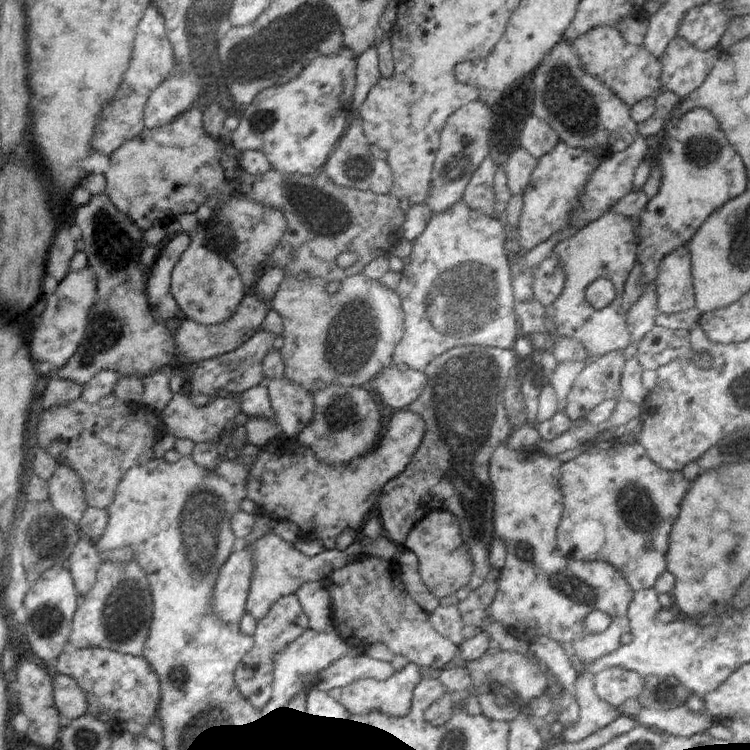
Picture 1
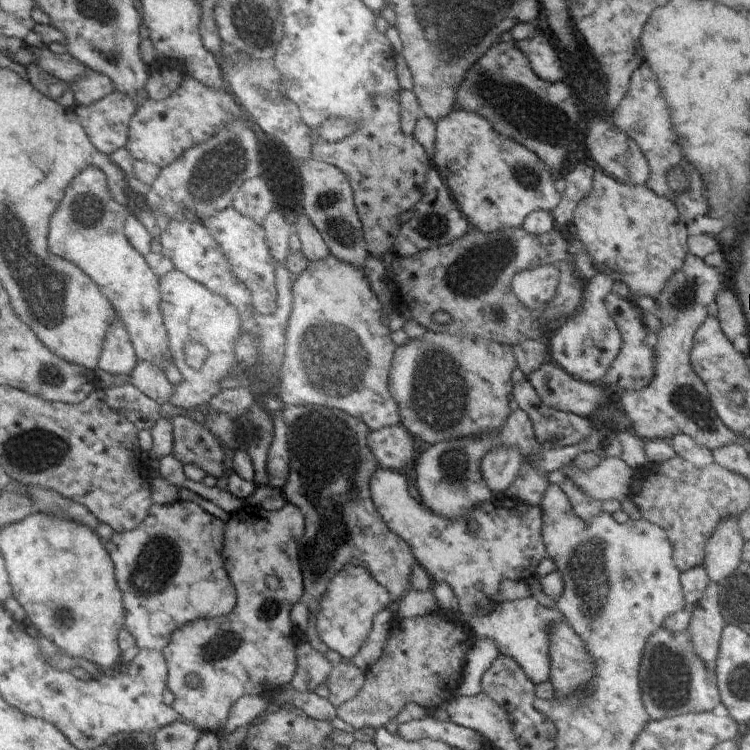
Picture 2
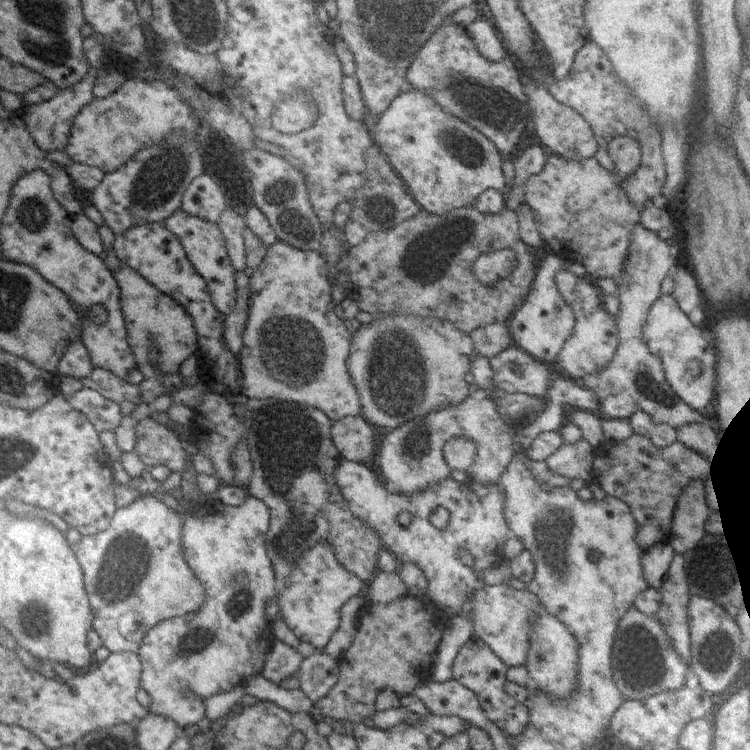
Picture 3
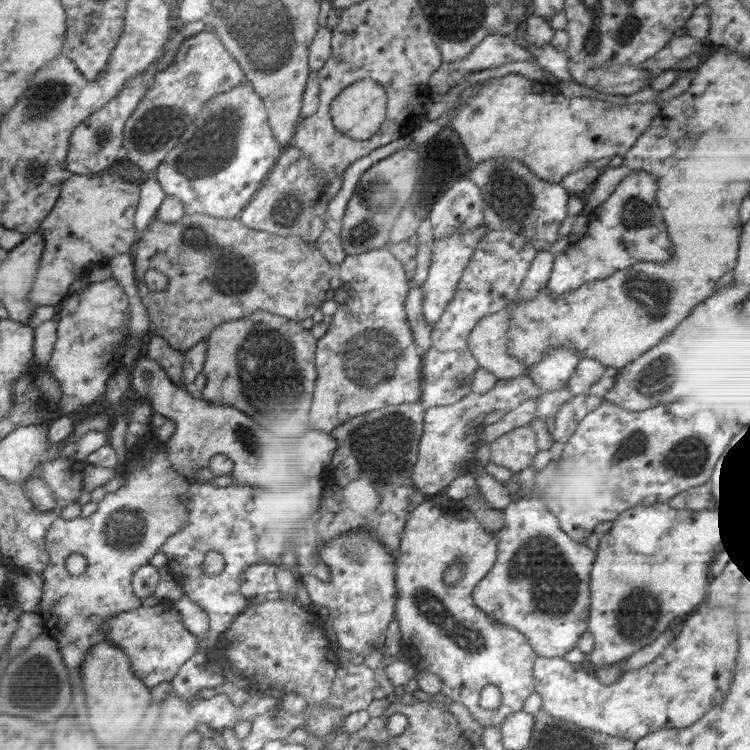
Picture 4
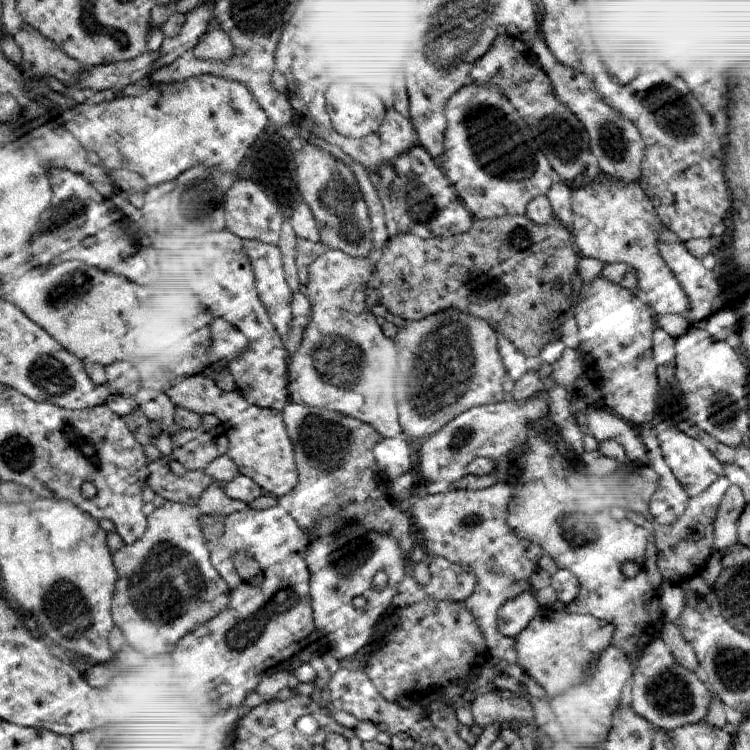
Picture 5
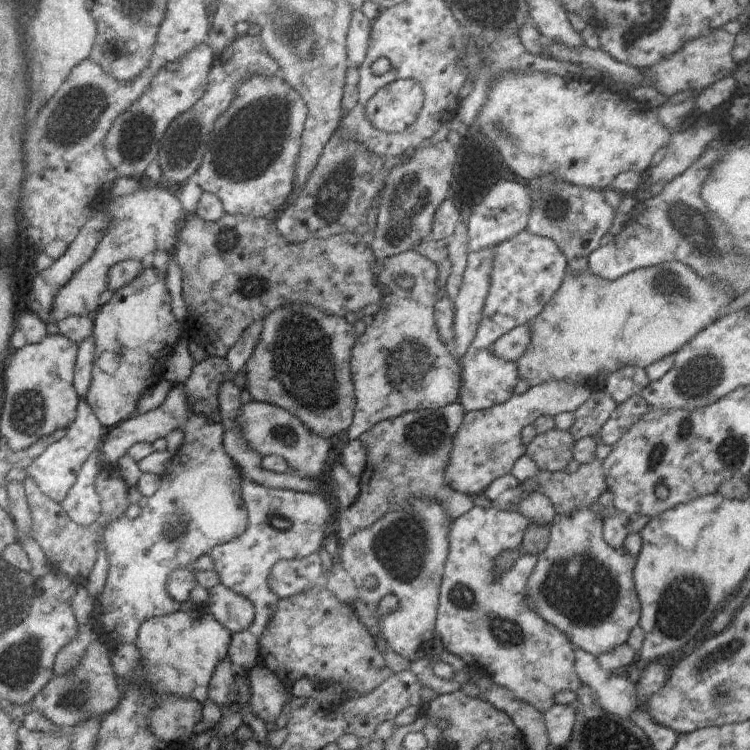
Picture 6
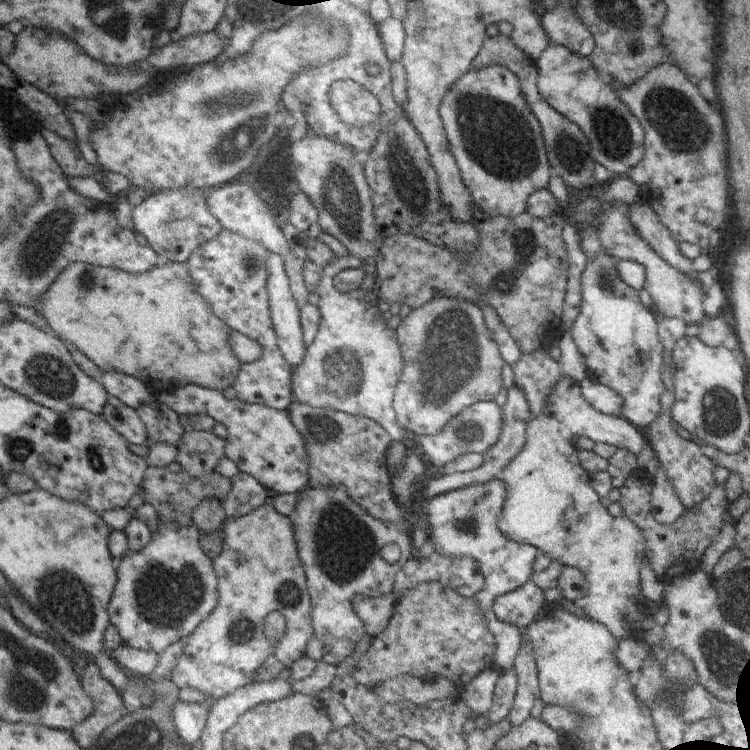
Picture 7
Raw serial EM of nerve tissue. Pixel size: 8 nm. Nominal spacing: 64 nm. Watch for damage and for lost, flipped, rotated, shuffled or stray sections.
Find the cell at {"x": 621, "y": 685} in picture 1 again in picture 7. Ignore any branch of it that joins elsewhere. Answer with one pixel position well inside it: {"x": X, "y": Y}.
{"x": 189, "y": 720}

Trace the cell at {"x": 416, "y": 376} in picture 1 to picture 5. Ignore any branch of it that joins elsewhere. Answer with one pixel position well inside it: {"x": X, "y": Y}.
{"x": 393, "y": 458}

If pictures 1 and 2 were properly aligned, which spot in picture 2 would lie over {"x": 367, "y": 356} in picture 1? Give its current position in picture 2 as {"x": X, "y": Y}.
{"x": 425, "y": 416}

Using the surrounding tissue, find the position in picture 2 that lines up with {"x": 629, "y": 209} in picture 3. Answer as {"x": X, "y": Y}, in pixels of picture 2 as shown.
{"x": 678, "y": 233}

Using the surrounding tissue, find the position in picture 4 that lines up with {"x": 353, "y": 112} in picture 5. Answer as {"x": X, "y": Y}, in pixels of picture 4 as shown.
{"x": 359, "y": 111}

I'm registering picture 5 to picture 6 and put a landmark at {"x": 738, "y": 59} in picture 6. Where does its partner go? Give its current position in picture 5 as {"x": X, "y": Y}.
{"x": 11, "y": 59}

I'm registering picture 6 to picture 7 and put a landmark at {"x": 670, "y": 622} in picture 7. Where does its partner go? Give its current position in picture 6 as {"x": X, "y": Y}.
{"x": 79, "y": 622}

